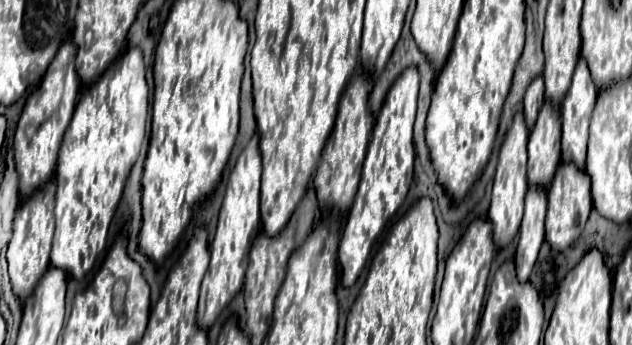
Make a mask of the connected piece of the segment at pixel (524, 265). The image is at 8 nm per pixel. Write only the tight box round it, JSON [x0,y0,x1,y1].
[516,186,546,282]

